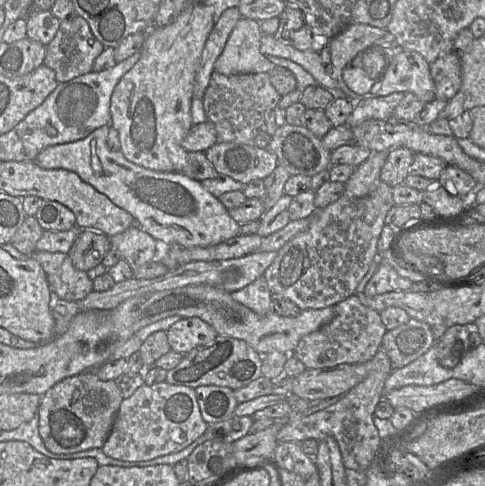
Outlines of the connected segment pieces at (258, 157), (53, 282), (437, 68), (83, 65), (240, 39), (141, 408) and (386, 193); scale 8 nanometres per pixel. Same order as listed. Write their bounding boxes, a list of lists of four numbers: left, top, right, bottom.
[[205,142,278,185],[30,251,93,302],[430,51,462,101],[43,15,105,83],[215,18,275,75],[101,381,207,462],[263,180,393,310]]

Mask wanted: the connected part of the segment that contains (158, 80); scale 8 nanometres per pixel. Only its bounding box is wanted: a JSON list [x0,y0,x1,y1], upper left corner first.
[110,3,215,172]

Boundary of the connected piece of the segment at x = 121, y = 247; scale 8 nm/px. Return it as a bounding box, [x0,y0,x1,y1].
[109,224,156,271]

